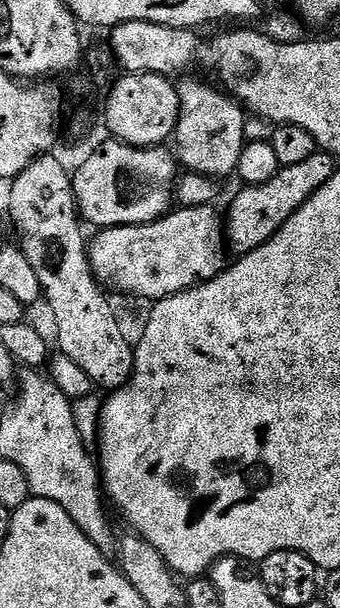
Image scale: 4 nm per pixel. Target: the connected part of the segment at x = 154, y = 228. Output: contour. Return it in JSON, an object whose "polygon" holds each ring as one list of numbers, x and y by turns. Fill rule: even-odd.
{"polygon":[[179,206,152,224,121,224,118,228,96,231,87,246,93,274,108,289,136,292,150,302,186,294,190,288,209,282,229,264,225,220,215,210,211,206]]}

